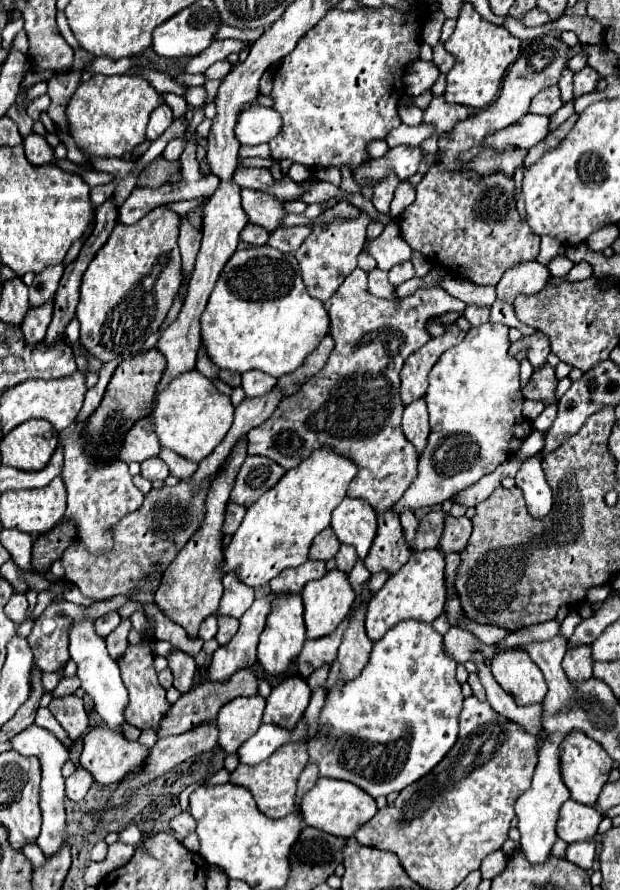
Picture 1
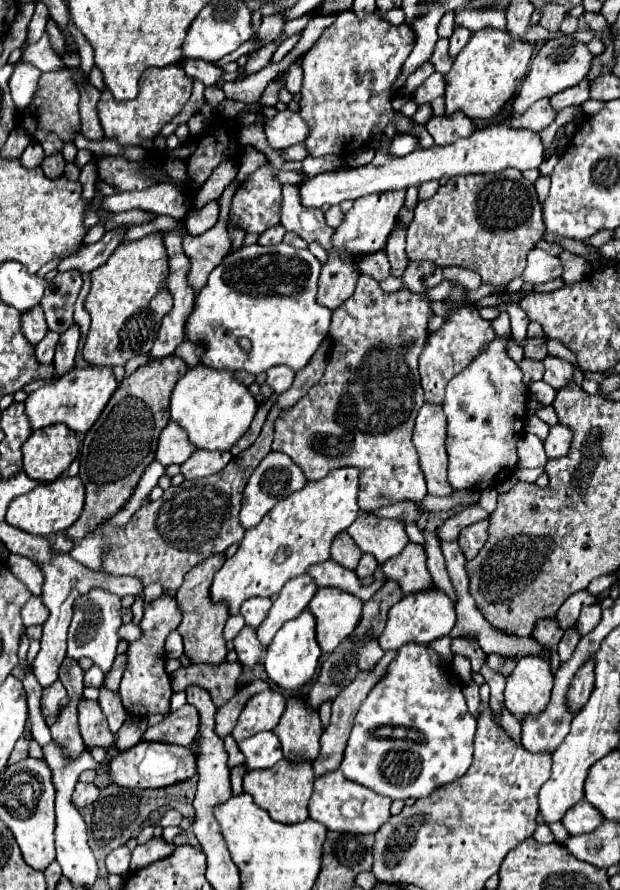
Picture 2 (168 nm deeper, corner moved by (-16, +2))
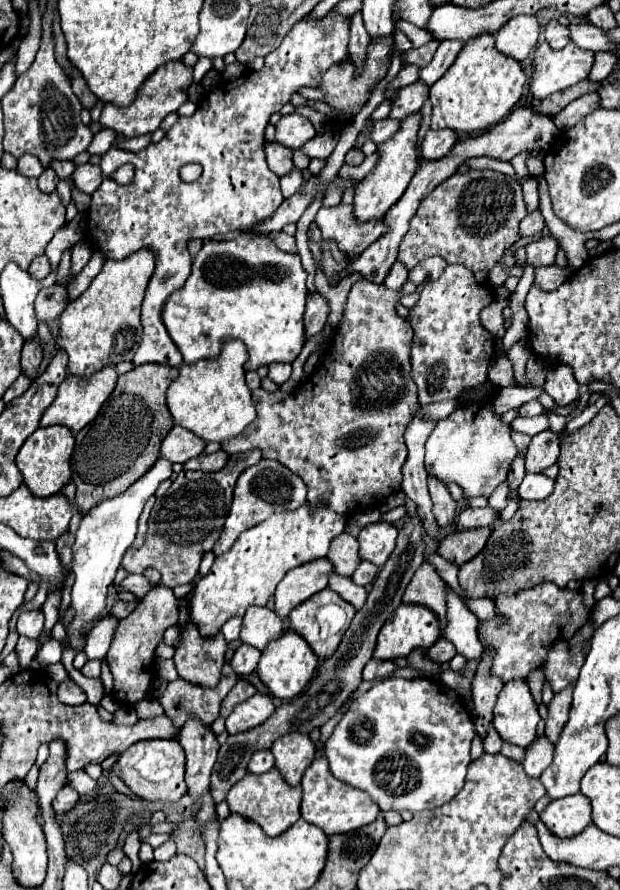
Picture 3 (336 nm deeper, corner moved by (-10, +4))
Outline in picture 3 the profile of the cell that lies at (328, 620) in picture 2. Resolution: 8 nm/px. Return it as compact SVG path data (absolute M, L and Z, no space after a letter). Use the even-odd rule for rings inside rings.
M326 588L290 612L288 628L292 632L300 634L310 644L314 654L324 660L324 658L330 658L330 654L334 654L334 650L338 648L338 642L342 638L342 632L349 627L355 614L356 610L351 604L344 602L336 592Z

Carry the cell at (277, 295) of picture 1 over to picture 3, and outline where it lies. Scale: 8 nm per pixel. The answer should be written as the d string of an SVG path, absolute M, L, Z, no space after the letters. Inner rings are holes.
M238 234L234 240L226 242L206 242L196 254L192 264L192 274L186 284L168 296L162 308L162 322L184 356L184 362L192 364L204 358L216 358L224 338L238 338L246 344L248 362L246 370L258 370L264 364L272 362L294 362L300 354L306 336L304 336L304 306L306 306L306 272L300 264L298 254L282 252L274 246L272 238Z

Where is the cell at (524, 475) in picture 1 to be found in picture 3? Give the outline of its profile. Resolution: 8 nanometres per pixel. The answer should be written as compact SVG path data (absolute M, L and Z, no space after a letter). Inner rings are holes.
M526 474L518 488L520 500L542 500L548 498L554 490L554 480L544 474Z

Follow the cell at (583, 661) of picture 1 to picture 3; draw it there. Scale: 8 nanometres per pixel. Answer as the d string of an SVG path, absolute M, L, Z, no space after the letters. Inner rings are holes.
M572 684L568 688L564 688L562 692L558 692L550 706L548 706L548 718L546 718L546 738L556 744L560 738L560 732L564 728L564 724L568 722L568 712L570 712L570 702L572 702Z

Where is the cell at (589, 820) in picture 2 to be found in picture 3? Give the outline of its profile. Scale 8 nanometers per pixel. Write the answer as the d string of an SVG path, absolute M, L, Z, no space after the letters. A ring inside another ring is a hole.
M572 794L560 800L552 800L540 812L540 822L554 836L570 838L580 834L588 824L592 824L590 812L590 800L584 794Z

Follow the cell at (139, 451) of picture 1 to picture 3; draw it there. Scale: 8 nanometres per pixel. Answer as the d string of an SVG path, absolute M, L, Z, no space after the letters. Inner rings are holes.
M174 426L170 434L162 440L160 456L168 458L170 462L184 464L190 458L200 456L204 448L206 448L206 442L202 442L202 438L196 438L196 434L190 434L190 430L182 426Z

